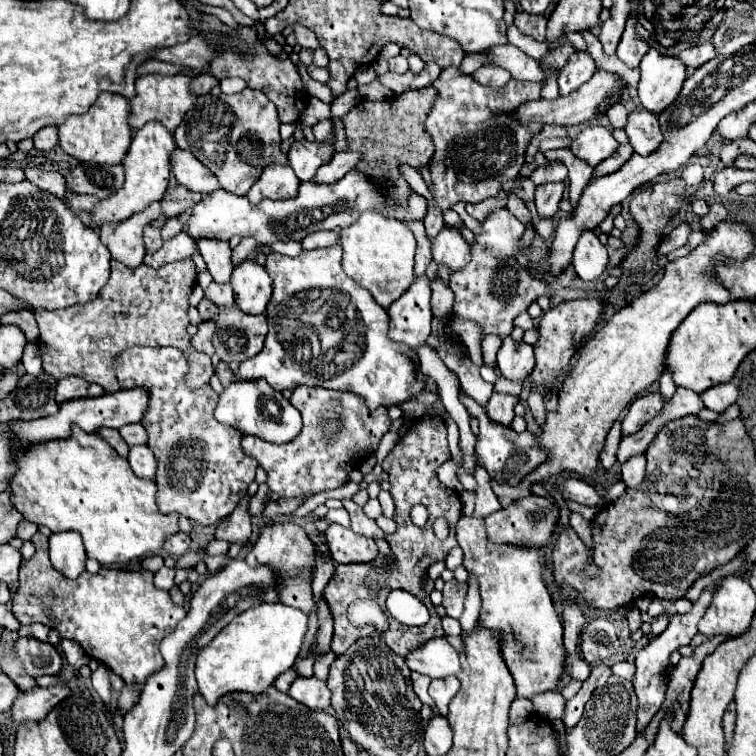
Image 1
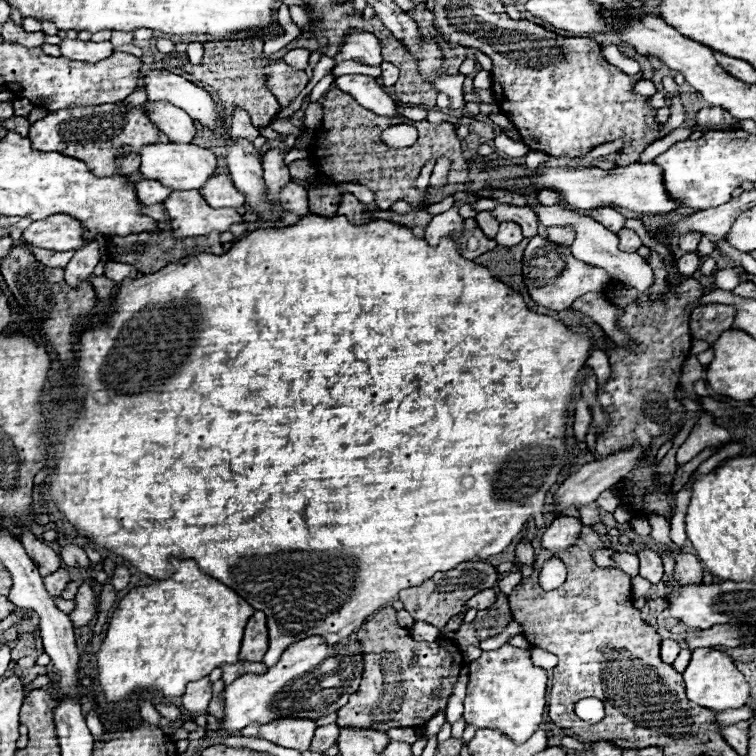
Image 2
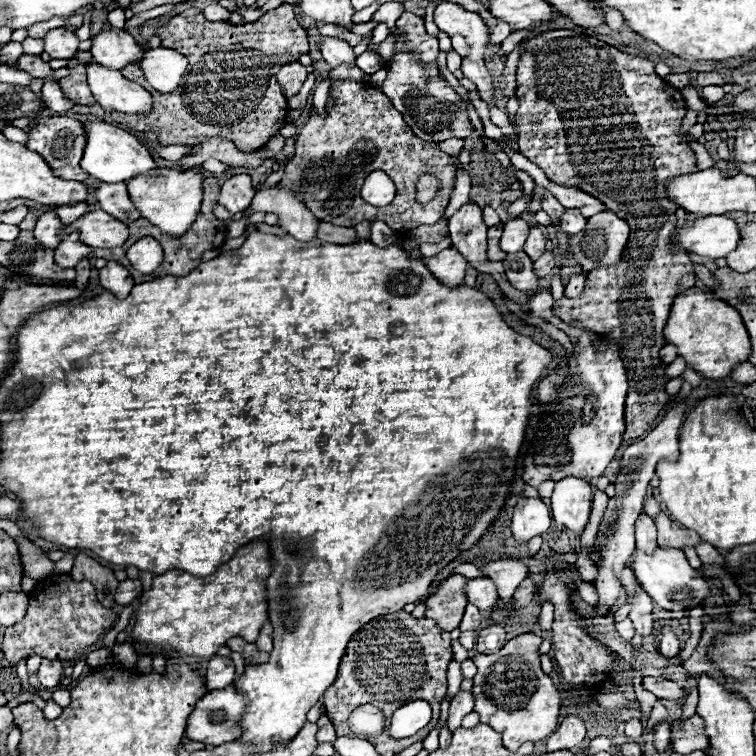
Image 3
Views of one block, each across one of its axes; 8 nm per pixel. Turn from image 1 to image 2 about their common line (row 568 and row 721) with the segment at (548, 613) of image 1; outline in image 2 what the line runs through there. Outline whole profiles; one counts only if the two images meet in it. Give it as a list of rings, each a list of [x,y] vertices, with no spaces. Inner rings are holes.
[[[504,644],[498,650],[482,652],[480,658],[470,662],[470,682],[468,682],[468,694],[464,698],[464,718],[468,724],[476,728],[492,728],[508,736],[514,744],[524,744],[542,722],[546,708],[546,680],[548,680],[546,670],[532,664],[530,650],[526,648]]]

